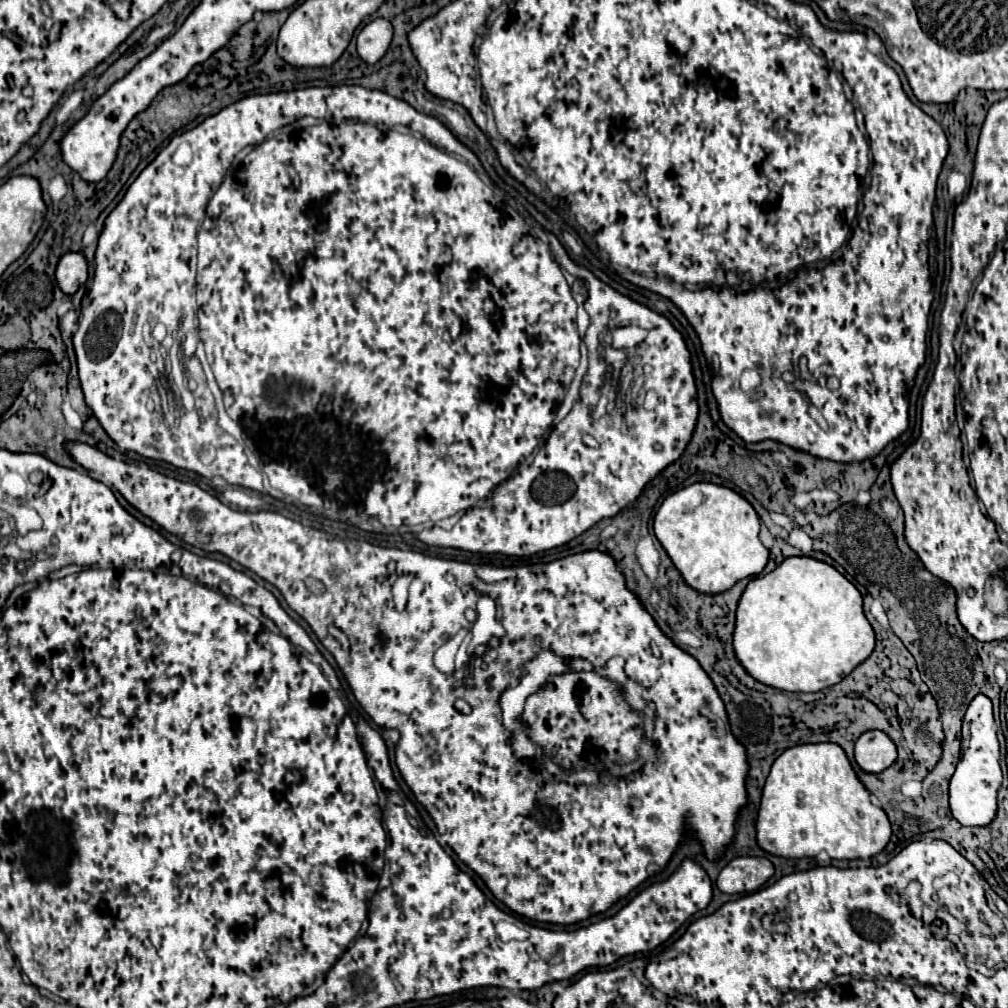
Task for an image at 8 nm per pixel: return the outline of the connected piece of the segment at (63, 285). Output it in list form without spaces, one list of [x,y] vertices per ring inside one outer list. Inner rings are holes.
[[[69,252],[65,254],[55,270],[57,286],[67,294],[73,296],[85,282],[87,282],[87,262],[83,254]]]

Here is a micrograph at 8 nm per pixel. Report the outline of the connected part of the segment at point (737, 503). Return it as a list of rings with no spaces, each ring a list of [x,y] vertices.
[[[697,482],[669,494],[653,518],[653,532],[683,582],[699,594],[719,594],[735,582],[757,576],[769,560],[769,550],[759,540],[761,520],[753,506],[737,492]]]

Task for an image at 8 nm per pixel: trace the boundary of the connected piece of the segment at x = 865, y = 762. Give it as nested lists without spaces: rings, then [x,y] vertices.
[[[869,730],[855,742],[855,760],[863,772],[879,774],[897,758],[897,748],[889,736],[879,730]]]

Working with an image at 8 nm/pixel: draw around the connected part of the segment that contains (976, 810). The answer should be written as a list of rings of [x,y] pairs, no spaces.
[[[975,696],[969,704],[963,720],[963,740],[961,740],[961,760],[951,778],[949,804],[953,818],[963,826],[987,826],[997,812],[997,790],[1001,786],[1003,774],[999,766],[999,742],[995,734],[993,708],[987,696]]]

